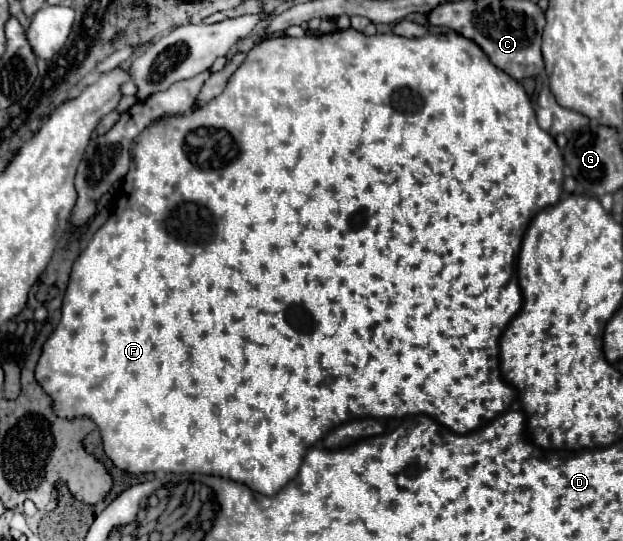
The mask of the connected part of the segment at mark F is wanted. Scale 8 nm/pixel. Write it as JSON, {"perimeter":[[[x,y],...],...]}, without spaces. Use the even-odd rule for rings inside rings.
{"perimeter":[[[344,29],[344,31],[332,31],[328,35],[318,37],[268,37],[256,43],[242,67],[230,77],[226,89],[214,97],[210,103],[194,109],[190,115],[178,115],[178,117],[160,117],[156,123],[146,127],[134,141],[132,149],[132,163],[130,171],[122,185],[122,195],[116,203],[114,213],[108,217],[108,221],[94,233],[84,253],[74,261],[68,289],[62,303],[62,317],[58,327],[52,331],[52,335],[46,339],[40,355],[40,363],[36,365],[36,381],[44,389],[44,393],[52,399],[52,409],[58,417],[64,419],[76,419],[76,417],[88,417],[96,423],[100,429],[100,435],[104,439],[104,451],[112,459],[112,463],[128,473],[154,473],[154,471],[166,471],[166,473],[204,473],[204,475],[218,475],[230,481],[244,483],[256,493],[262,495],[274,495],[294,475],[298,475],[300,463],[306,455],[306,451],[316,445],[330,429],[352,421],[360,417],[406,417],[406,415],[428,415],[440,425],[448,427],[454,433],[470,433],[488,421],[496,419],[500,413],[504,413],[514,397],[516,391],[508,383],[500,383],[500,355],[498,355],[498,339],[510,319],[520,311],[522,307],[522,293],[518,287],[518,275],[516,275],[516,263],[518,251],[522,247],[522,239],[526,233],[526,227],[538,215],[542,209],[552,207],[560,201],[562,195],[562,181],[564,181],[564,163],[562,155],[558,151],[558,145],[550,133],[540,129],[536,121],[536,113],[532,109],[532,103],[524,91],[524,87],[504,73],[502,69],[494,67],[488,59],[488,55],[470,39],[448,31],[446,35],[424,35],[420,39],[406,39],[394,33],[376,33],[372,37],[356,31],[356,29]]]}

